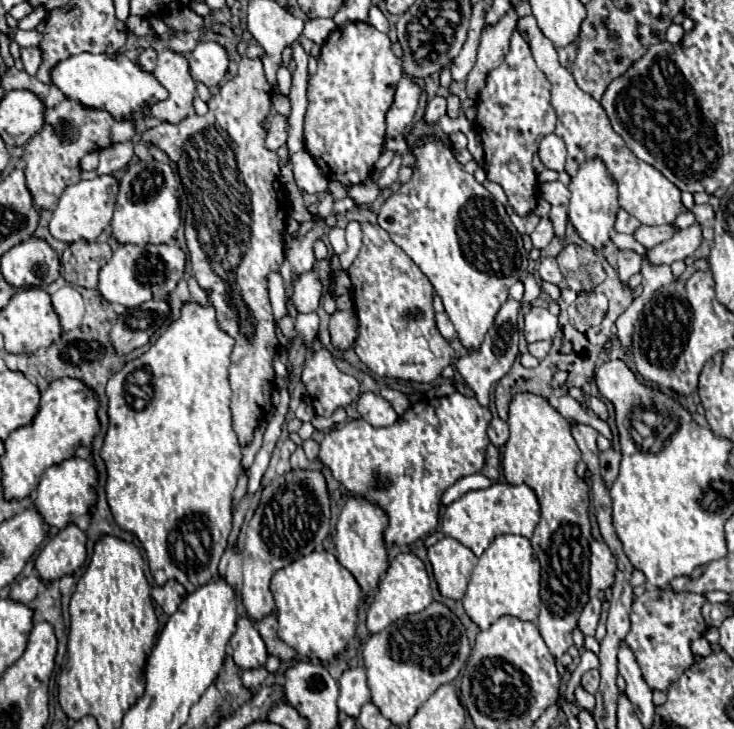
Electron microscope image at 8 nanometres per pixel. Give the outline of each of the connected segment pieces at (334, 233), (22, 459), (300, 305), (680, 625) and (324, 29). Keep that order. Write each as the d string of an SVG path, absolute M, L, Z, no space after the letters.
M331 228L331 230L329 230L329 242L331 242L335 254L345 252L345 248L347 248L347 244L345 244L345 230L341 230L341 228Z
M63 378L53 380L41 394L39 412L29 426L17 428L5 440L5 454L1 456L1 486L5 500L23 500L33 494L41 474L67 458L73 458L77 446L89 446L99 430L97 398L81 396L81 382Z
M313 270L301 274L295 284L295 290L293 290L295 310L299 314L315 312L319 308L319 302L321 302L321 282L319 282L317 274Z
M661 588L645 590L643 596L635 598L631 610L631 630L625 642L635 652L643 678L653 690L667 692L669 684L675 682L693 664L693 652L689 644L691 640L701 638L705 632L705 620L701 616L703 604L703 594L677 594L673 590Z
M332 18L308 19L303 34L314 43L323 45L335 28L337 25Z

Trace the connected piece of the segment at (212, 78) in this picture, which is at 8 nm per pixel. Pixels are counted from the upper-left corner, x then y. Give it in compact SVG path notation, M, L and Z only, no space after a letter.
M199 42L187 60L191 78L203 82L205 86L219 84L229 66L227 52L217 42Z

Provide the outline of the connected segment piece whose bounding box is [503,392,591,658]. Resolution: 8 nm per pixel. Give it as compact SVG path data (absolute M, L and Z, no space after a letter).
M531 392L515 394L509 404L507 424L511 434L503 446L503 474L509 484L531 486L541 504L541 520L531 536L533 550L541 562L541 612L537 626L551 654L561 658L573 646L571 632L589 600L589 486L575 472L581 452L571 436L571 426L547 398Z

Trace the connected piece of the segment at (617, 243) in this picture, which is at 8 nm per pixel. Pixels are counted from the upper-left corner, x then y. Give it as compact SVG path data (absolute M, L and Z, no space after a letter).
M611 232L611 244L613 244L615 248L619 248L619 250L633 250L633 252L637 252L637 254L643 254L643 252L645 252L645 248L643 248L635 238L631 238L629 234Z

